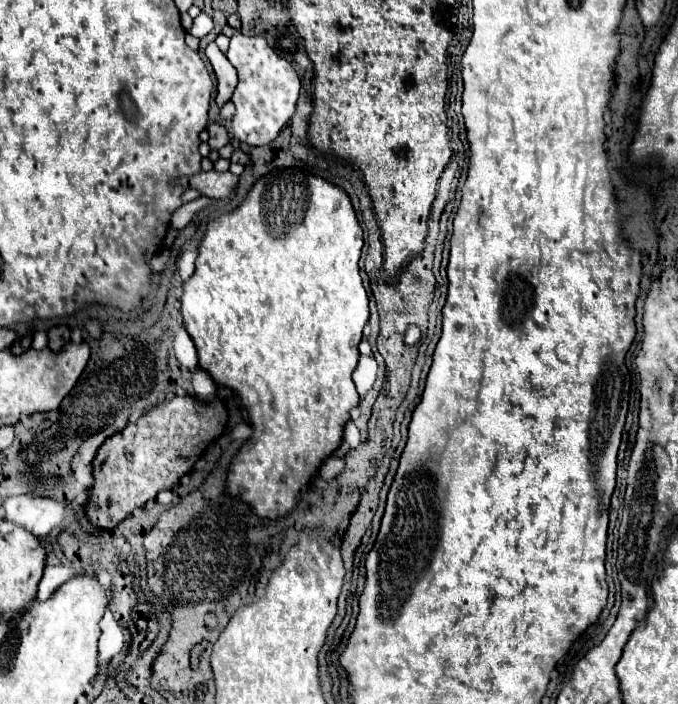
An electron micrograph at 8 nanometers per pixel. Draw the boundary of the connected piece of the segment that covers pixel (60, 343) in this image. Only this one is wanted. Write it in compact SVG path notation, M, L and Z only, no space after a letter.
M63 324L51 328L47 334L49 334L49 348L53 352L59 352L69 342L69 328Z

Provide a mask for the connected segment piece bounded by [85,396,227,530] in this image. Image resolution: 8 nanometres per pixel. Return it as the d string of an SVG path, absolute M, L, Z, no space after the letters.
M173 396L161 402L135 424L127 424L121 432L107 438L93 460L93 486L87 498L85 516L101 528L113 530L135 508L143 506L161 490L171 490L193 468L207 444L225 432L227 408L215 400L211 404L197 402L193 396Z

